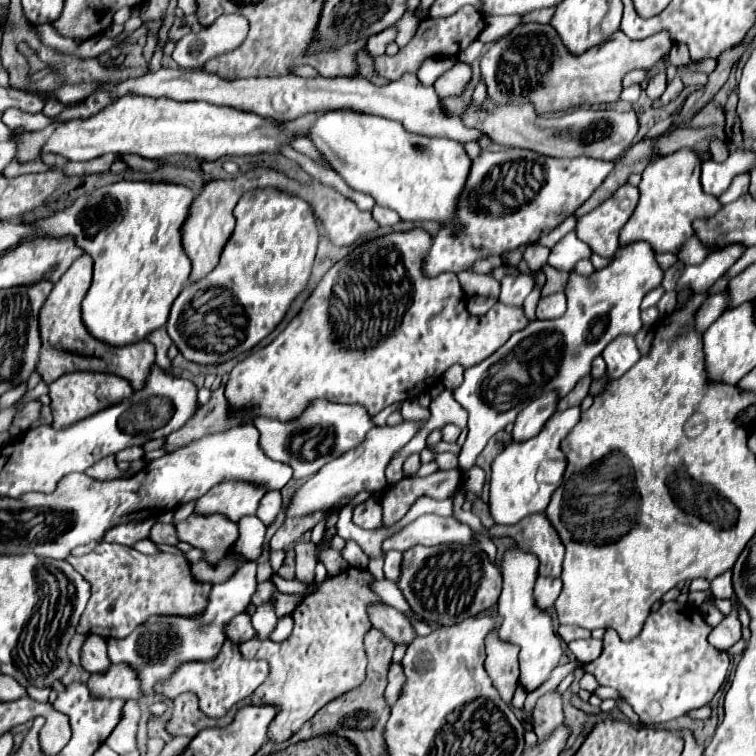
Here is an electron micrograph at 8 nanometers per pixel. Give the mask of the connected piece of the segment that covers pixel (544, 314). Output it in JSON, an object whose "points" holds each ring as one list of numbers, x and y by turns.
{"points":[[552,293,538,301,536,319,558,319,566,311,566,297,564,293]]}

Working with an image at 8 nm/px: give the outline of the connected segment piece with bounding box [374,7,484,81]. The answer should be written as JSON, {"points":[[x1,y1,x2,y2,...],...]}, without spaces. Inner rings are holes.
{"points":[[462,7,458,9,454,15,450,17,442,17,442,19,424,19,418,25,418,31,414,35,414,39,400,49,398,55,390,57,390,55,380,55,376,57,376,69,382,77,394,81,396,77,400,77,400,73,416,73,420,63,426,57,436,57,440,55,460,55,472,41,476,41,476,37,480,35,480,31,484,29,484,19,478,11,474,11,474,7]]}

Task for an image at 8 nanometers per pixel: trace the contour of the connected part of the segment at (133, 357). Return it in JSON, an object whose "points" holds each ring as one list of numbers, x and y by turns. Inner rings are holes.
{"points":[[84,253,78,257,64,277,54,285,46,305,40,311,40,333,42,333,42,351,38,361,38,371,44,383,52,383,58,377,72,371,102,371,114,373,130,381,134,389,142,389,146,381,146,373,154,363,154,345,150,341,136,341,124,347,112,347,88,333,82,323,82,299,88,293,92,283,92,257]]}

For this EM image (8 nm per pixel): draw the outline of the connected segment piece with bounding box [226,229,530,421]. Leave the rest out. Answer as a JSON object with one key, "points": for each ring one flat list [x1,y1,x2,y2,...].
{"points":[[424,229,392,231,364,241,340,259,320,279,286,329,262,351,254,351,234,365,226,383,230,411,290,421,290,417,298,417,304,411,308,401,330,399,332,403,364,405,368,413,376,415,392,403,414,397,416,389,422,393,424,387,440,379,450,365,460,363,462,367,472,367,484,361,500,349,512,333,530,323,522,307,510,307,500,301,486,315,470,315,464,307,462,289,454,273,426,279,420,273,420,265,422,255,430,249,430,241,432,237]]}

